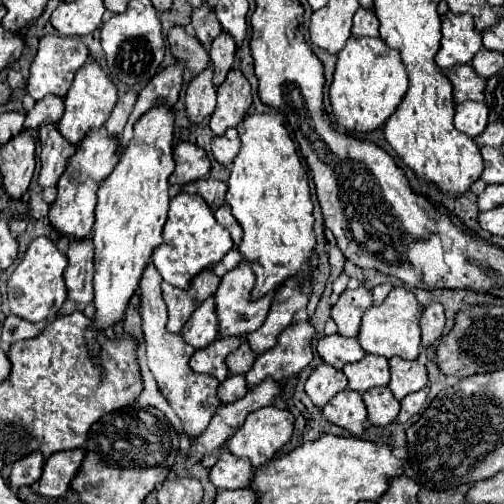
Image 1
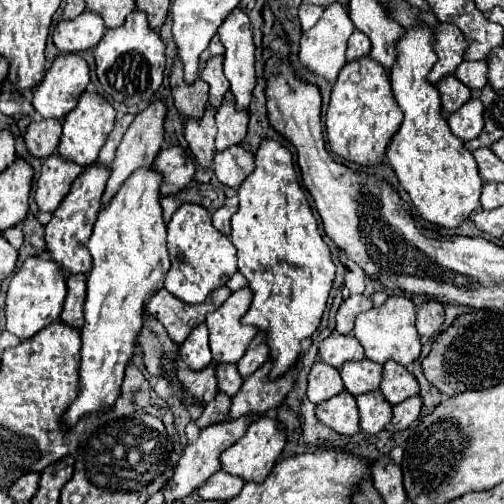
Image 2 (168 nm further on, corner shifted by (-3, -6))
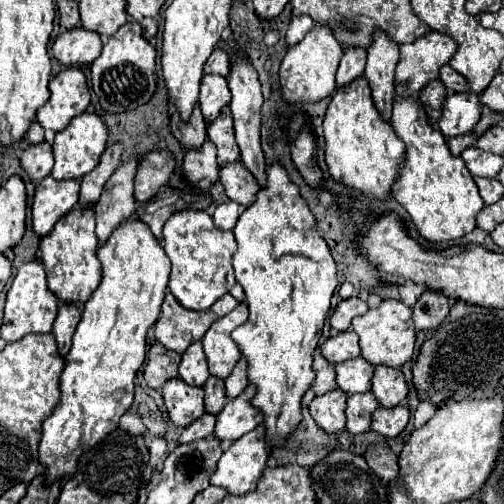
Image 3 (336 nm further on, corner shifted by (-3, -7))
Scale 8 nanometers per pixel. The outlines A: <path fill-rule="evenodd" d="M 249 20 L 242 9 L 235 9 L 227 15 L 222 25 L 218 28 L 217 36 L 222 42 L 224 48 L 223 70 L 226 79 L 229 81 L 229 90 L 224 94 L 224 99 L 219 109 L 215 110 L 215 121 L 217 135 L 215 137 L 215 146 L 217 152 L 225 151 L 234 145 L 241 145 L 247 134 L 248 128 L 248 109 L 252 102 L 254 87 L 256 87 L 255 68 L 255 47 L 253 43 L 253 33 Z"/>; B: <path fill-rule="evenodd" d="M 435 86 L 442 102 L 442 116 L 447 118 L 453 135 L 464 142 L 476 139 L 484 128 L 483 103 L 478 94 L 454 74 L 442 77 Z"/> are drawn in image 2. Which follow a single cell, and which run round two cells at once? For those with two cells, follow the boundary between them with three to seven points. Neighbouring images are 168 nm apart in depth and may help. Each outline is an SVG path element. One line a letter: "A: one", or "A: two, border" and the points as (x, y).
A: two, border (229, 89), (234, 97), (234, 106), (237, 109), (247, 111)
B: two, border (474, 95), (454, 110), (447, 118)

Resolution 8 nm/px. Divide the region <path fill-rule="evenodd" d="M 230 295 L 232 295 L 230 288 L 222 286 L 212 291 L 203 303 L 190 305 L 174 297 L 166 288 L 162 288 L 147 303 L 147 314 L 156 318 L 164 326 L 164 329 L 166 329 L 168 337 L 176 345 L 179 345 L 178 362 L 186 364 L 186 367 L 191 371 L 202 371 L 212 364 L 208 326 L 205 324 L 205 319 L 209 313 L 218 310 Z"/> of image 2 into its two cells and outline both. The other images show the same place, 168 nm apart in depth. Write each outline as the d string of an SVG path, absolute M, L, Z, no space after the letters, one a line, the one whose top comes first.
M222 286L212 291L203 303L190 305L162 288L147 303L147 314L156 318L166 329L168 337L180 346L194 328L205 323L209 313L218 310L230 295L230 288Z
M205 323L198 324L179 346L178 362L186 364L191 371L202 371L212 364L208 326Z

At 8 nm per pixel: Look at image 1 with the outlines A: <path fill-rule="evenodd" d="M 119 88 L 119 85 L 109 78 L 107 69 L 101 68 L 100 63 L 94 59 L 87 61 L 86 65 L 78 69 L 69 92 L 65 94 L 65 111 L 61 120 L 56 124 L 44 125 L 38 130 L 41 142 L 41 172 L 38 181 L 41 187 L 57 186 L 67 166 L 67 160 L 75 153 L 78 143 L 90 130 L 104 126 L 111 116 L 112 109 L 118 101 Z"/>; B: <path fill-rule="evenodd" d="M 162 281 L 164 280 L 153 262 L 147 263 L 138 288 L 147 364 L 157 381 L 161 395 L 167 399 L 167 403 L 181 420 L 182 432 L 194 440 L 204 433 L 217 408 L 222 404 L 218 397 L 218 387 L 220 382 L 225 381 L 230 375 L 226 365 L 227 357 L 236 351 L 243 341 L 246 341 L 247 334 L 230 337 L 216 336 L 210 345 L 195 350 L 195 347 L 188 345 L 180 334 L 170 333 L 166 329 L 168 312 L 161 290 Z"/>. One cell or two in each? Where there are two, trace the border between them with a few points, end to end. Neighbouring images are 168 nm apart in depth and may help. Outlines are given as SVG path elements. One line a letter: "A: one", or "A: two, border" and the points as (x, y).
A: two, border (56, 124), (58, 130), (76, 145)
B: two, border (196, 350), (189, 359), (189, 366), (197, 372), (213, 375), (219, 382)

